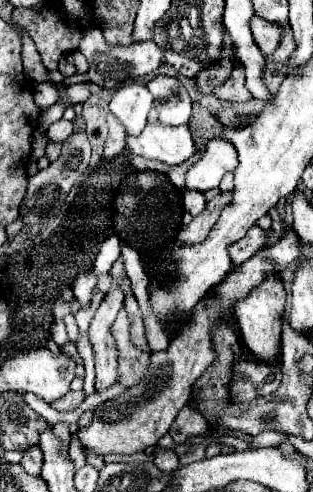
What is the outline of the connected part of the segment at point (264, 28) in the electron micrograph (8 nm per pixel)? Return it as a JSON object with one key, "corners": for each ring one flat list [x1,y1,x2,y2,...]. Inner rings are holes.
{"corners":[[254,16,250,20,250,30,252,30,252,36,254,36,258,48,262,50,262,54,270,54,278,48,280,38,282,38,282,30,276,24,272,24,260,16]]}

